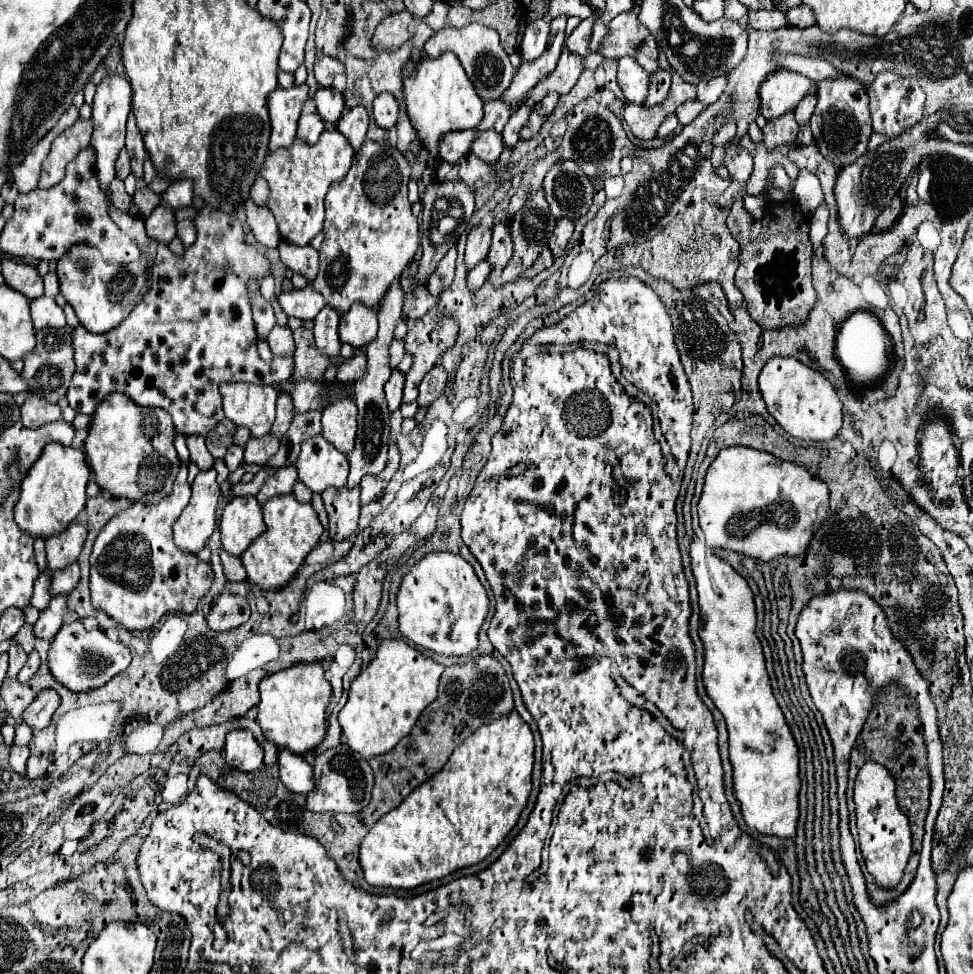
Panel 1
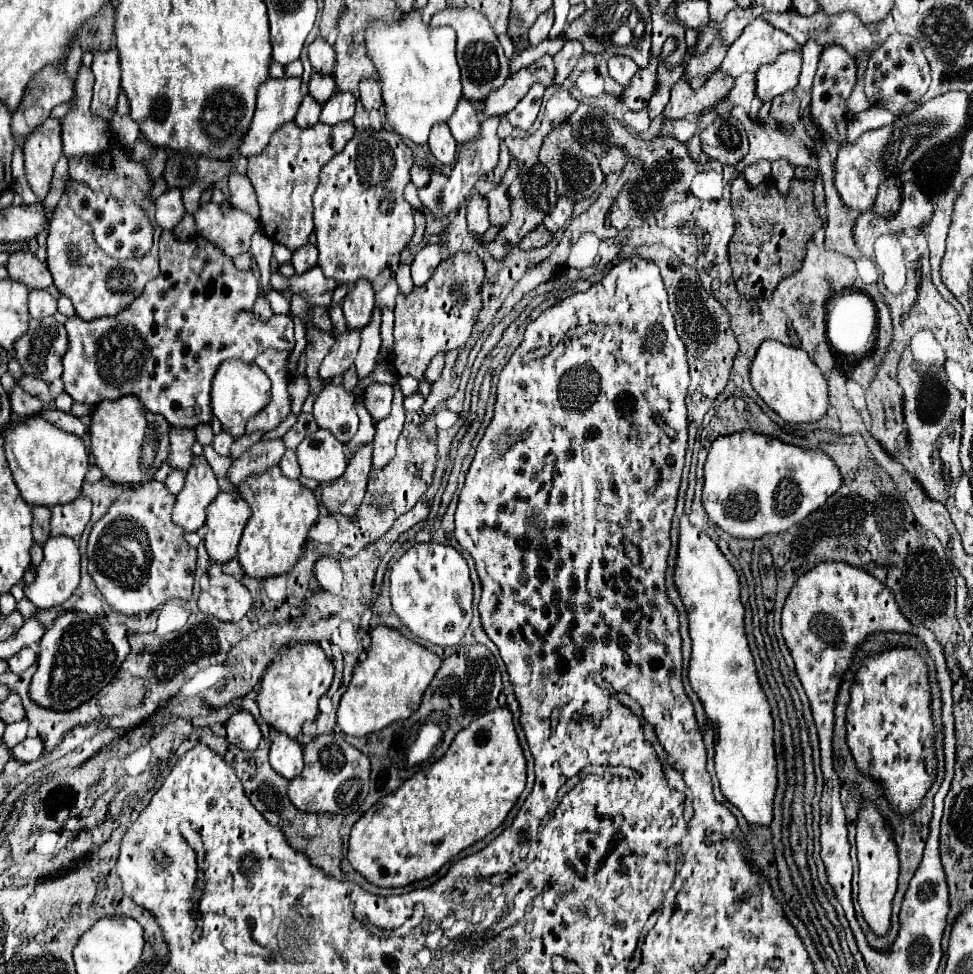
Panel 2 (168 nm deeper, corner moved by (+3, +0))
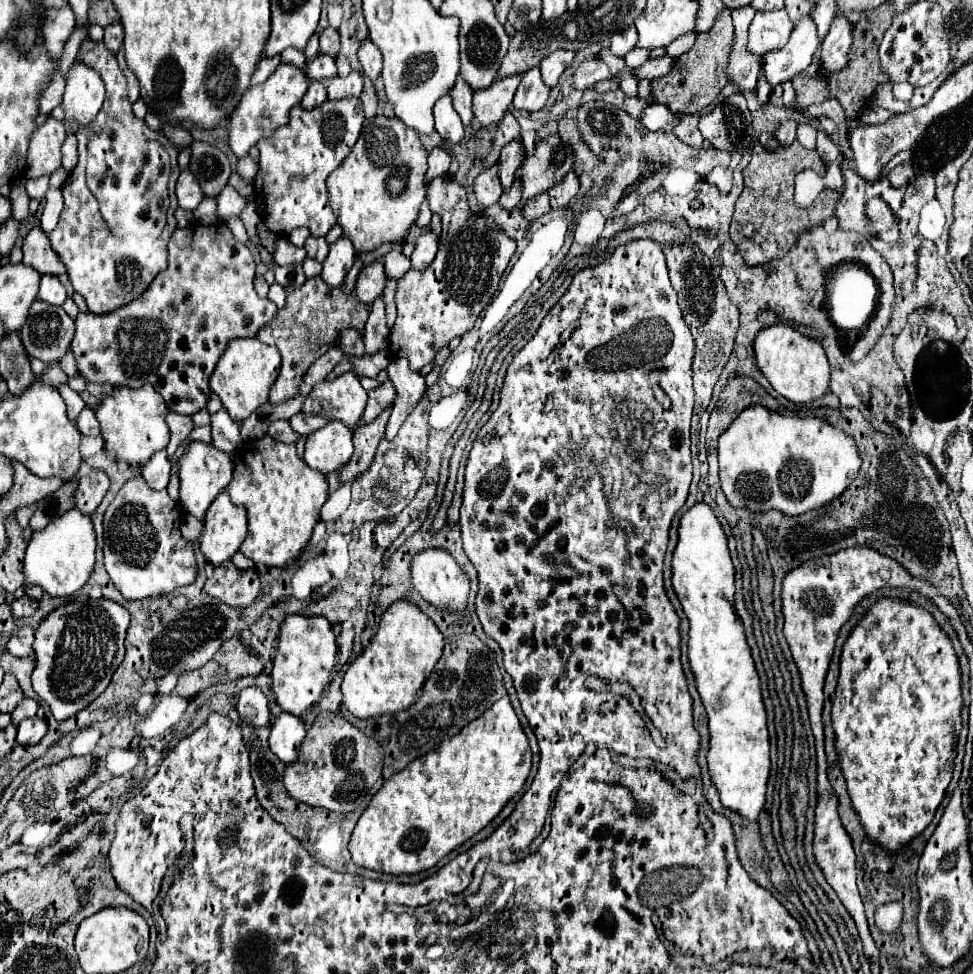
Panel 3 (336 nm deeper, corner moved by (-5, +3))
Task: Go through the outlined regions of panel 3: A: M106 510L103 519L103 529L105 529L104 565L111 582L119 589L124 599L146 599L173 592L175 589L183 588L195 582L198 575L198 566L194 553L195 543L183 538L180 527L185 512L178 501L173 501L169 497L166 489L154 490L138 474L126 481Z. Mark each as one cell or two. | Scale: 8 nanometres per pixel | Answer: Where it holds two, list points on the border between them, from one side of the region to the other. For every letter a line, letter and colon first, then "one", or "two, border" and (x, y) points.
A: one

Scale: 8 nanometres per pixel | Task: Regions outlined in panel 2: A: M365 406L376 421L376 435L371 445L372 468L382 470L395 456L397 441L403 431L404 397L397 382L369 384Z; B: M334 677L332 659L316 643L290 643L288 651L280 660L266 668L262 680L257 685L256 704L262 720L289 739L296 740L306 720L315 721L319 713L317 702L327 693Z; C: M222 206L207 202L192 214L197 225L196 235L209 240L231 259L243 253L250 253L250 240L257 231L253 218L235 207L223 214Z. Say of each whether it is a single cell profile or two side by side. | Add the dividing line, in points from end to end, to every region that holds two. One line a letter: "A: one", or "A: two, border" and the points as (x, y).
A: two, border (392, 384), (393, 393), (389, 413), (383, 419), (376, 422)
B: one
C: one

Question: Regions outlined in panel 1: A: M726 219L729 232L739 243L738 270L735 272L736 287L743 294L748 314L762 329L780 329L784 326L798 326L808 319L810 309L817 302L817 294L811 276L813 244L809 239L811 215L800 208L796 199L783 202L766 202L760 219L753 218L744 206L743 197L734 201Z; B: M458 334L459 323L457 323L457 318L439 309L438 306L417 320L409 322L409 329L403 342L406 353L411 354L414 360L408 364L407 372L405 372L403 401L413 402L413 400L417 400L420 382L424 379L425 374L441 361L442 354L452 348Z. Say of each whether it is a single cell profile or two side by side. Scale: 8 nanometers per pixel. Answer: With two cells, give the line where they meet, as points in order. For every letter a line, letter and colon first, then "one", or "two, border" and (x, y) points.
A: one
B: one

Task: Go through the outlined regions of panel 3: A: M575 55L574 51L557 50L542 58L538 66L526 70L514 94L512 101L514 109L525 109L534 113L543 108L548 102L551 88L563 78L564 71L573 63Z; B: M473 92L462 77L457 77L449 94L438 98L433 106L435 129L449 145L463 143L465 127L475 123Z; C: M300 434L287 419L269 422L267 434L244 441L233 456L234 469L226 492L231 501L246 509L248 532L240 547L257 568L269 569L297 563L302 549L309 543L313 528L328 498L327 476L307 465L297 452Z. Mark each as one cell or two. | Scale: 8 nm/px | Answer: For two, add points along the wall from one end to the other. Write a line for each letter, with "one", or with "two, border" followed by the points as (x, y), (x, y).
A: two, border (538, 66), (541, 81), (550, 88)
B: two, border (449, 94), (454, 110), (465, 126)
C: two, border (267, 433), (278, 440), (295, 444)

